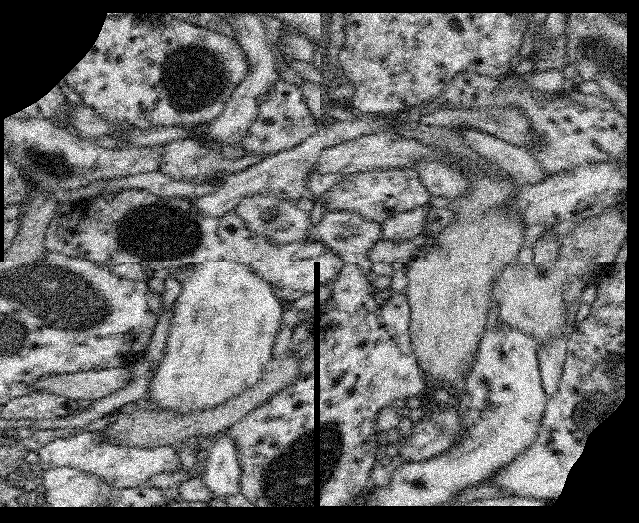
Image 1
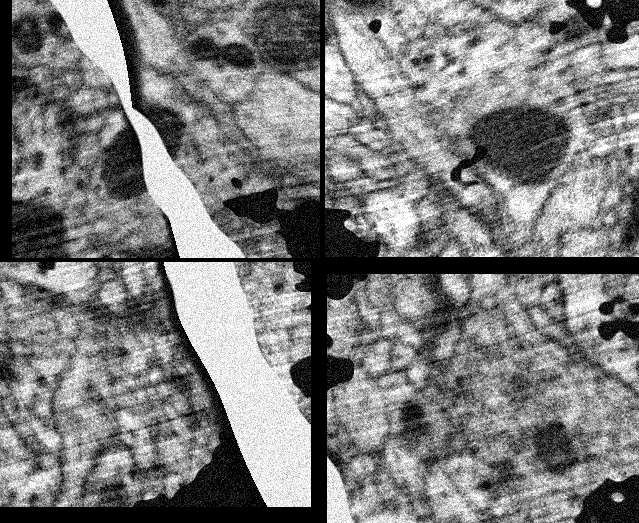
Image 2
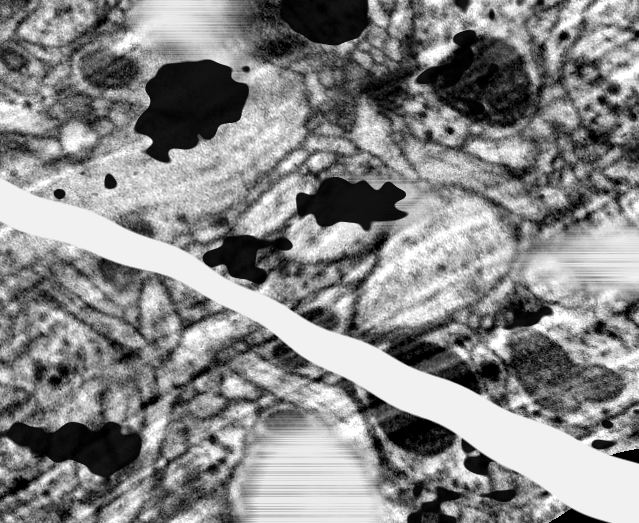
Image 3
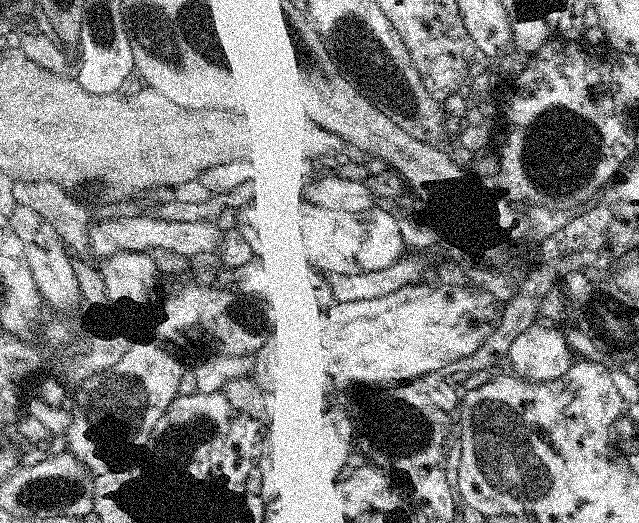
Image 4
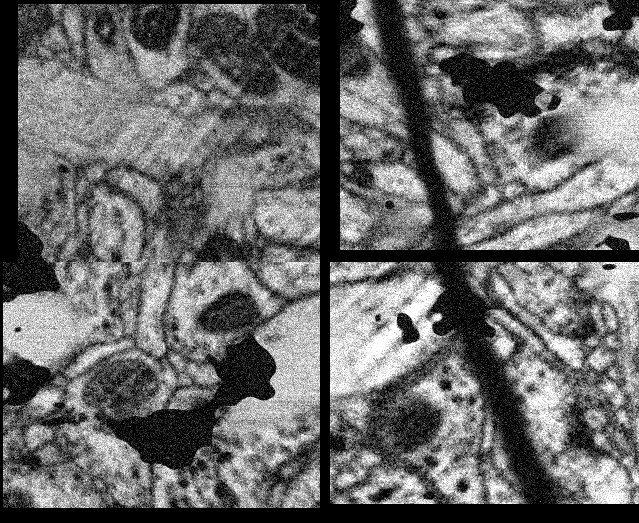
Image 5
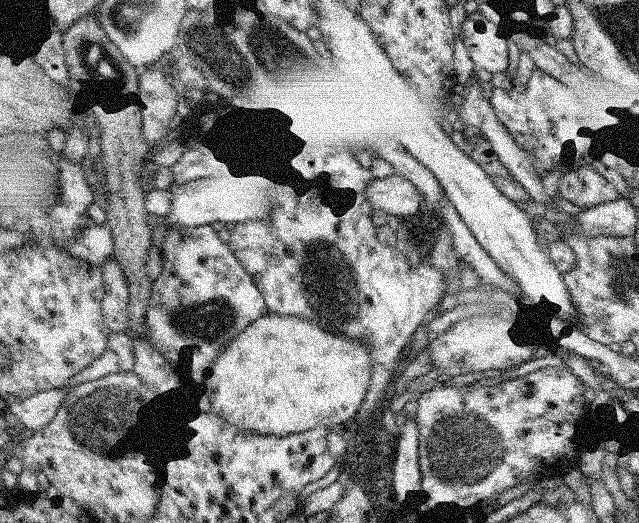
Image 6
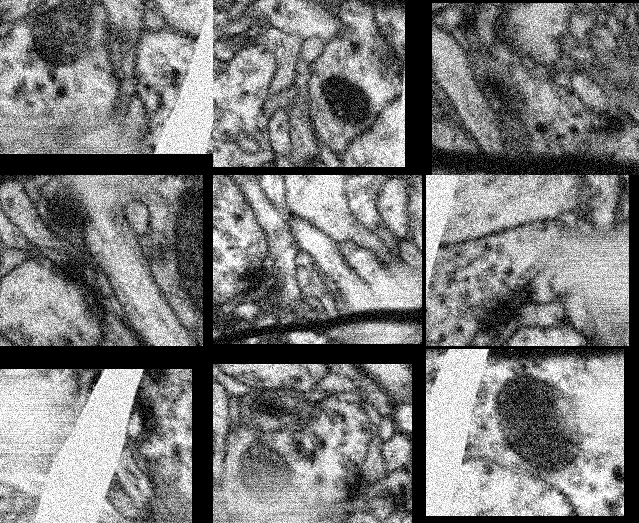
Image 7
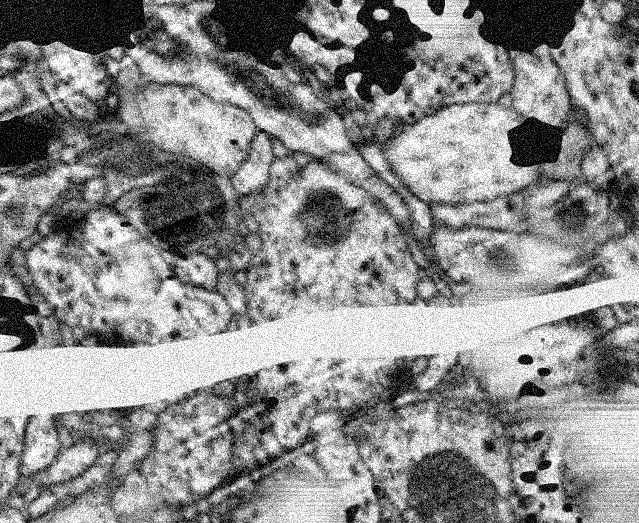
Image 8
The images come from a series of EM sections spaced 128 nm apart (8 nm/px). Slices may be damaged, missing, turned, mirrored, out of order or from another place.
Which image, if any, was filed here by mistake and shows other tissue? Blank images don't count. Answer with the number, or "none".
2

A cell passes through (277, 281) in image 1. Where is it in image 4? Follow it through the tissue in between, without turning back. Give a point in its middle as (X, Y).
(346, 243)

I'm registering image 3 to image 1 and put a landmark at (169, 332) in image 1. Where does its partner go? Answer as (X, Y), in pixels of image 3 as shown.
(499, 282)

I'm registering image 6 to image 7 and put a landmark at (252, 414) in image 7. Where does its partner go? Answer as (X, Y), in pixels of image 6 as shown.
(443, 408)

